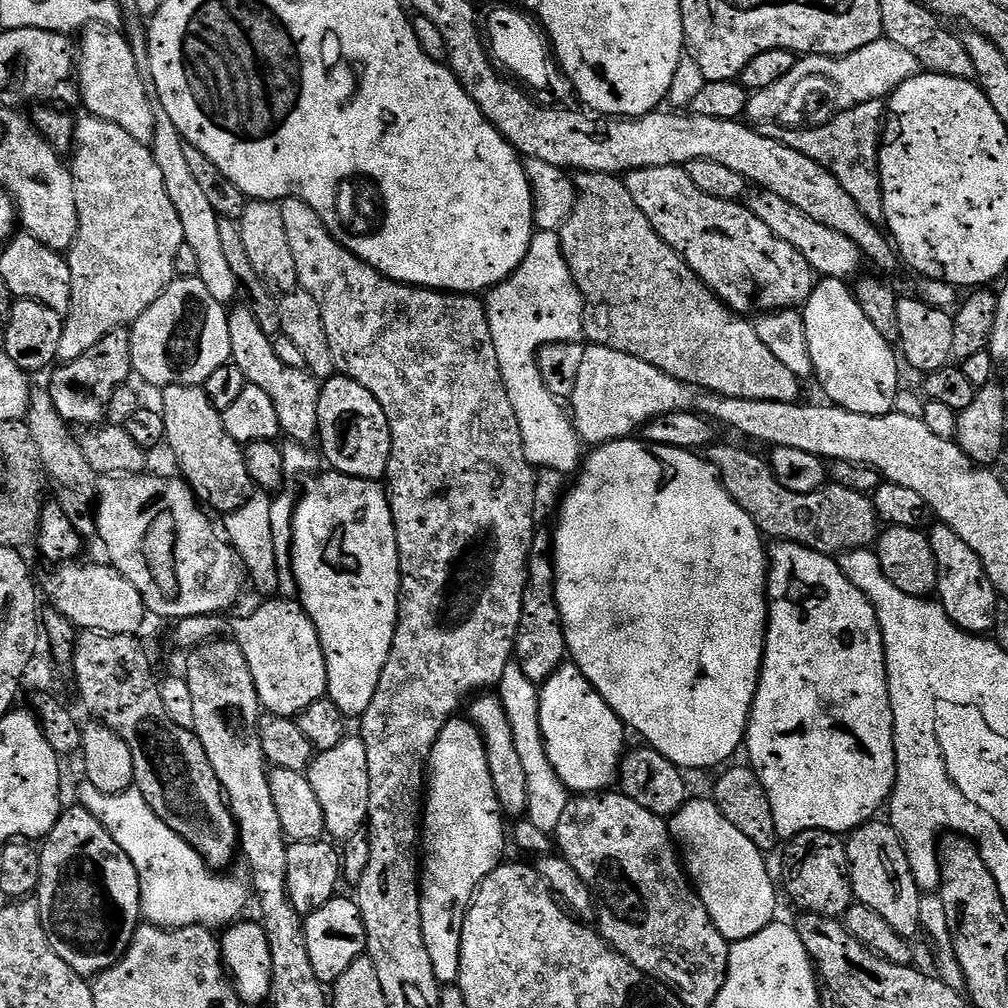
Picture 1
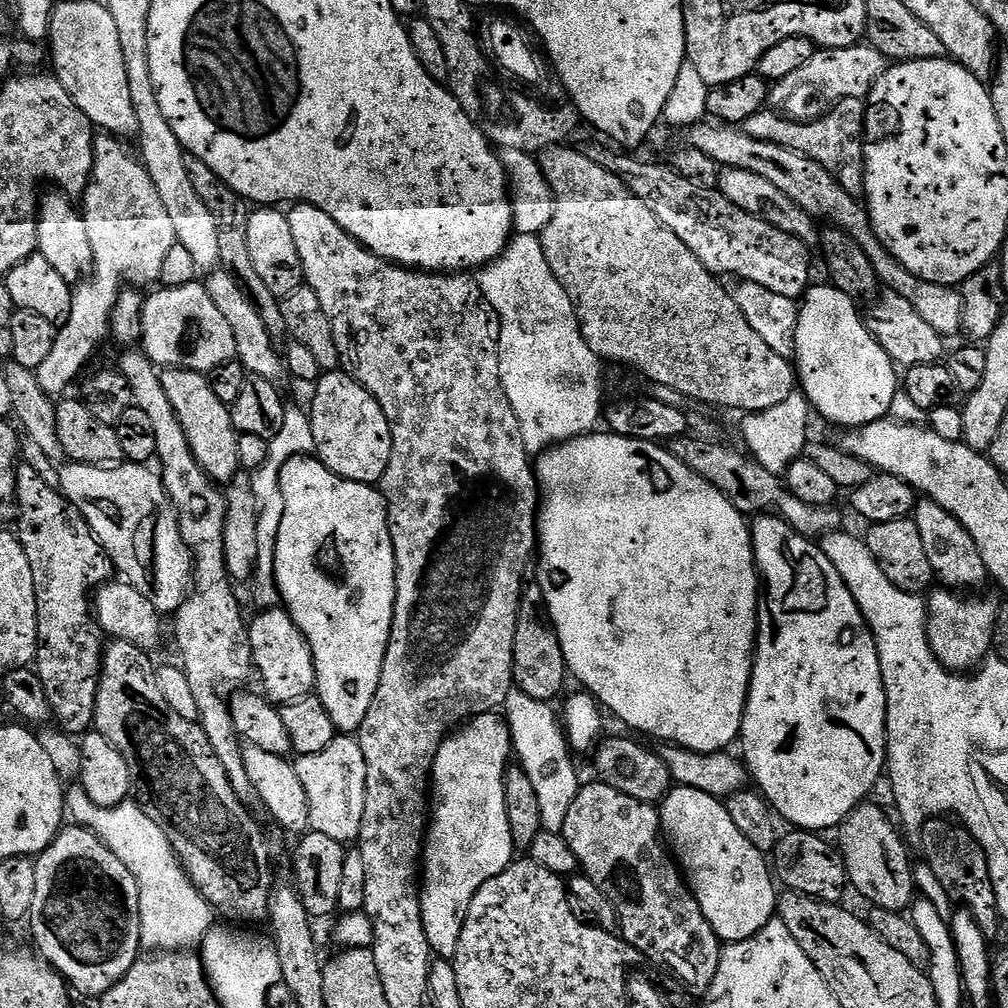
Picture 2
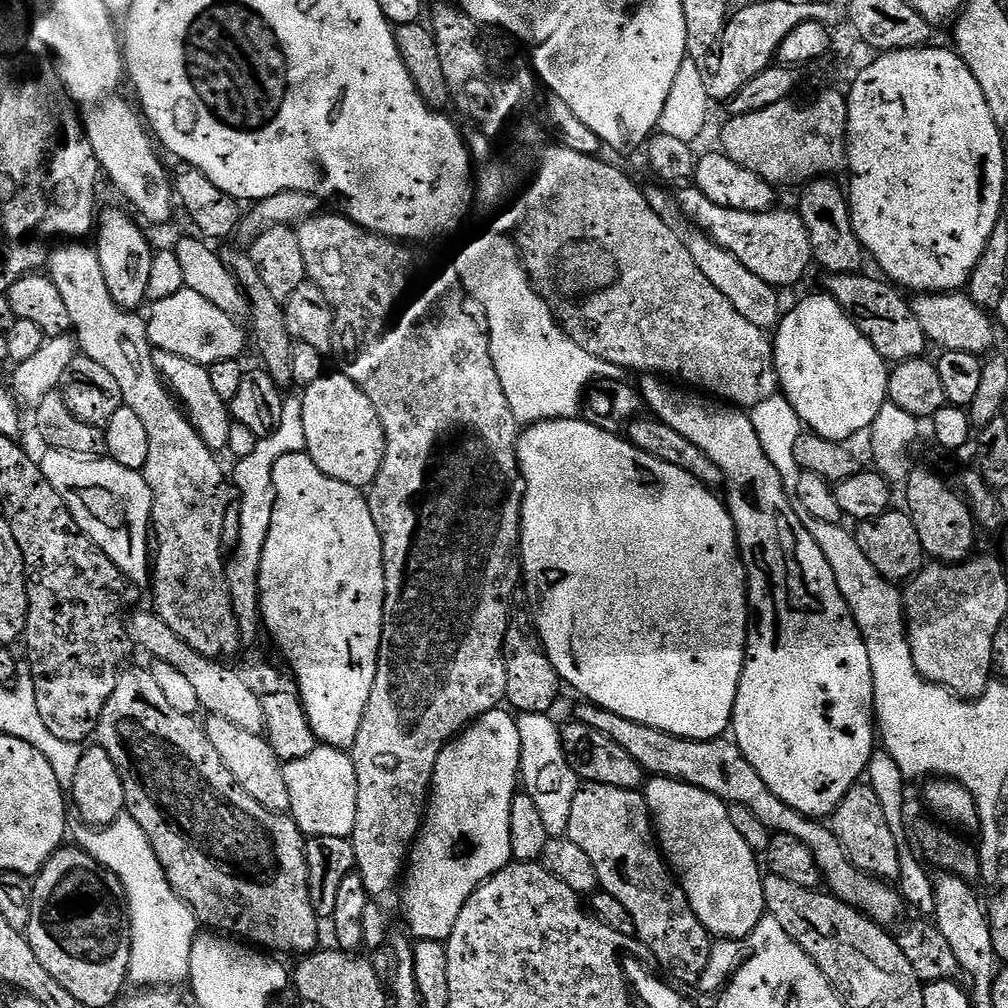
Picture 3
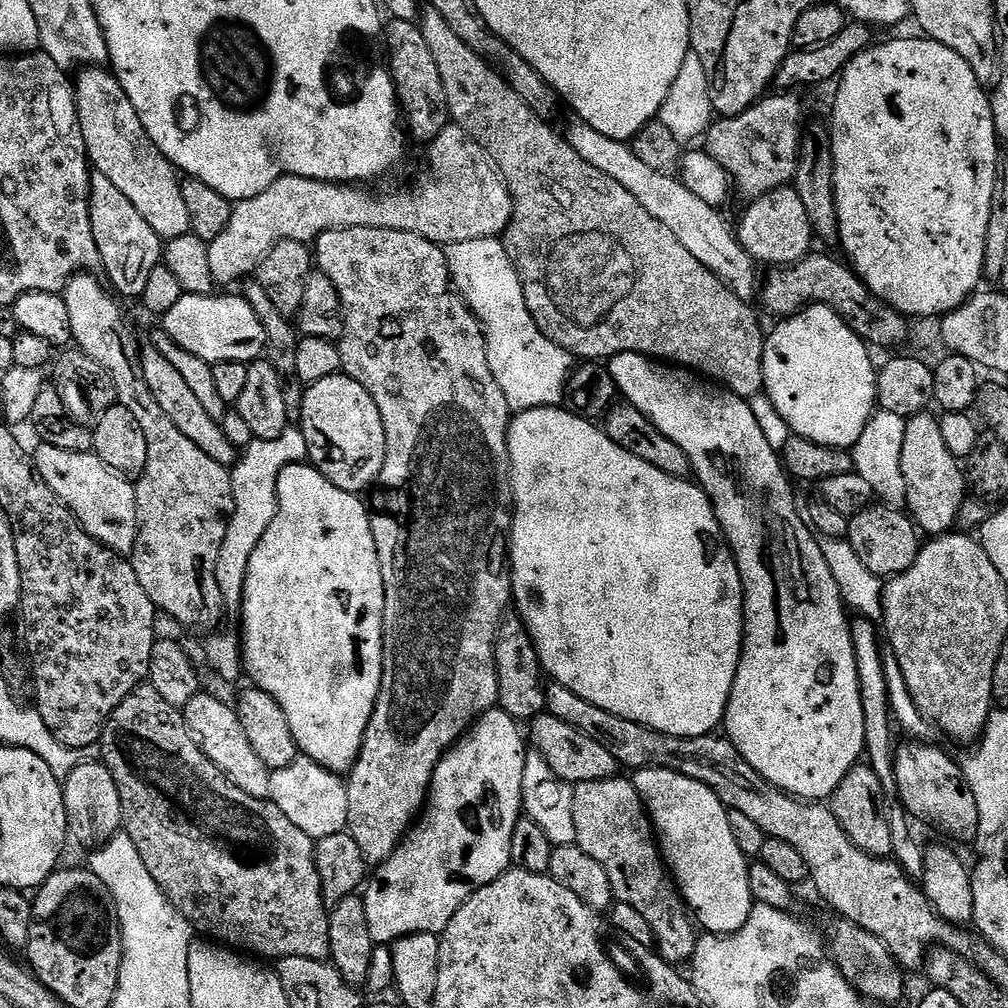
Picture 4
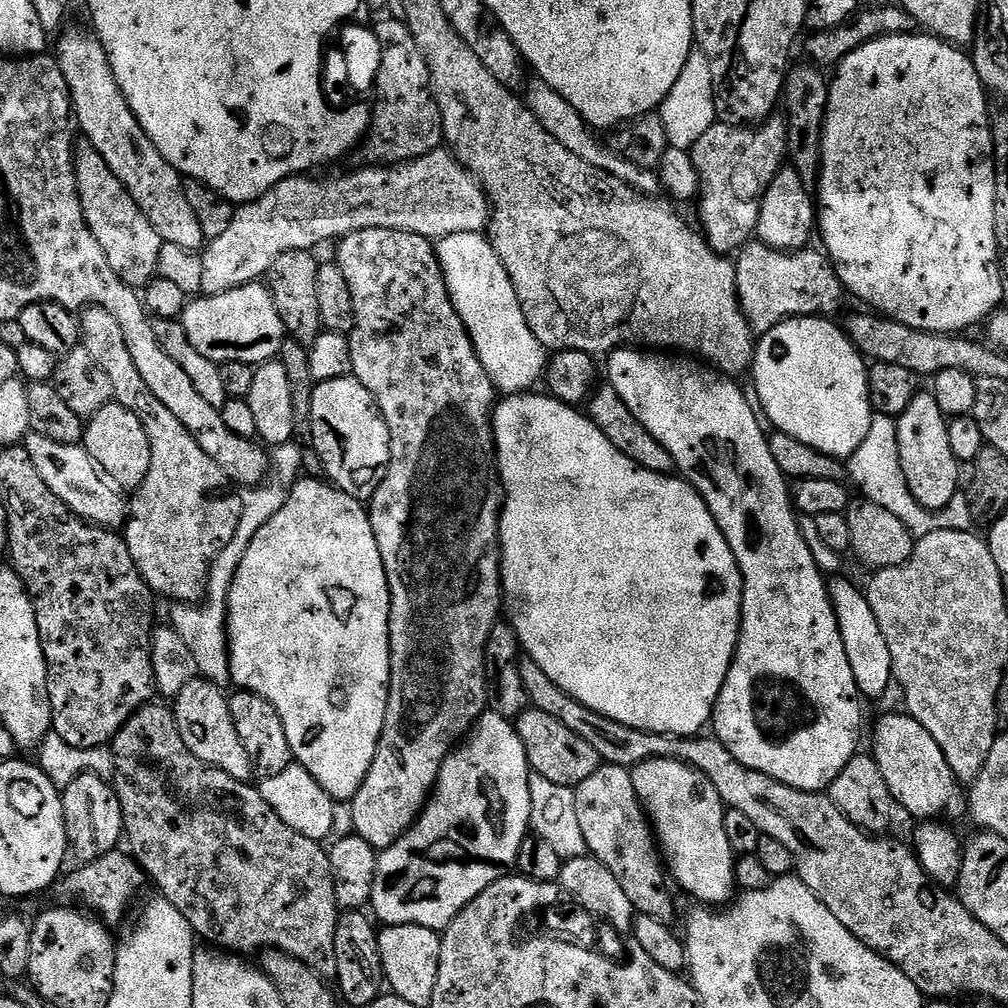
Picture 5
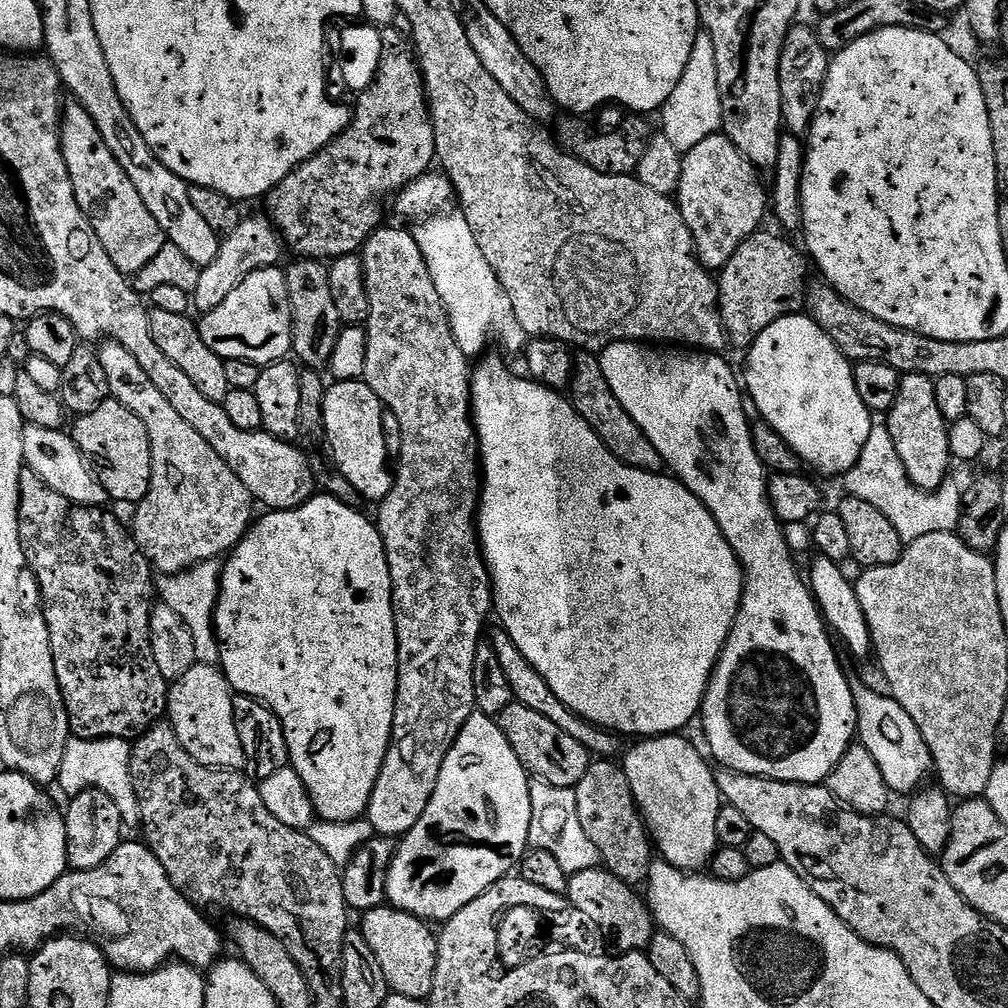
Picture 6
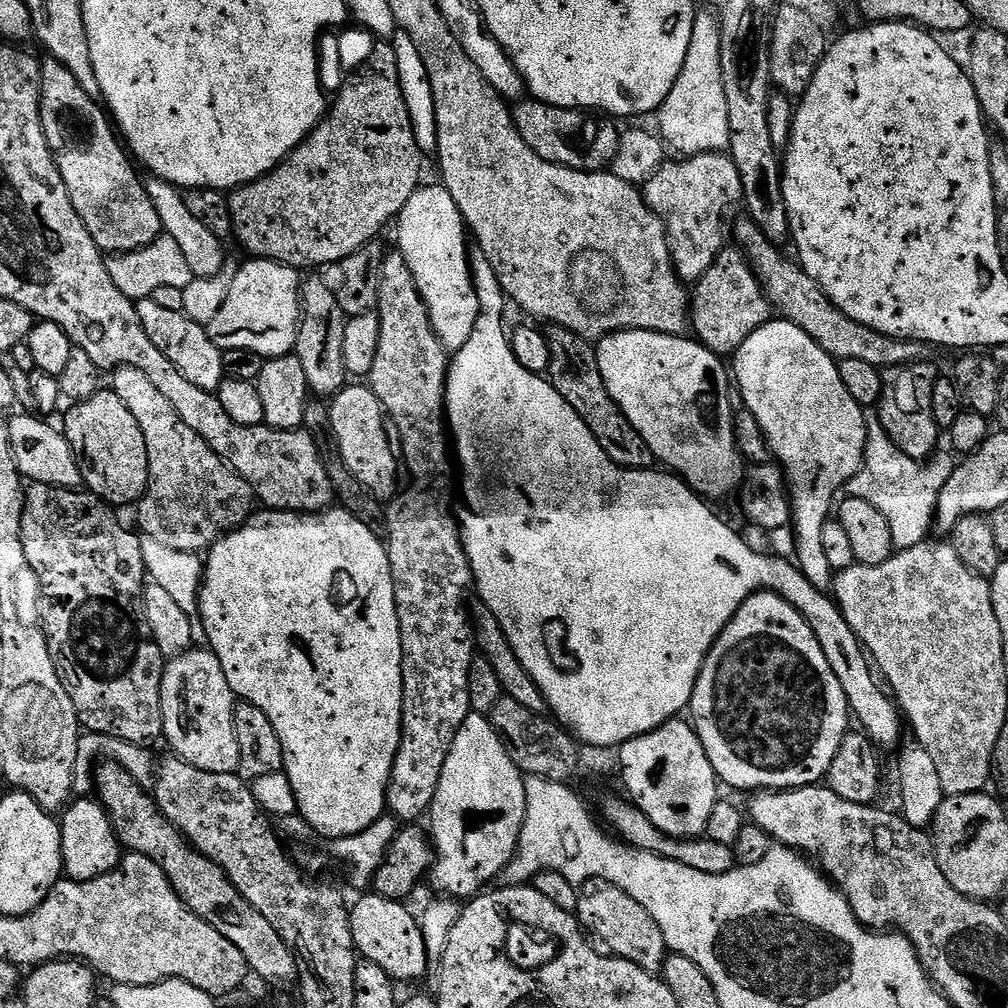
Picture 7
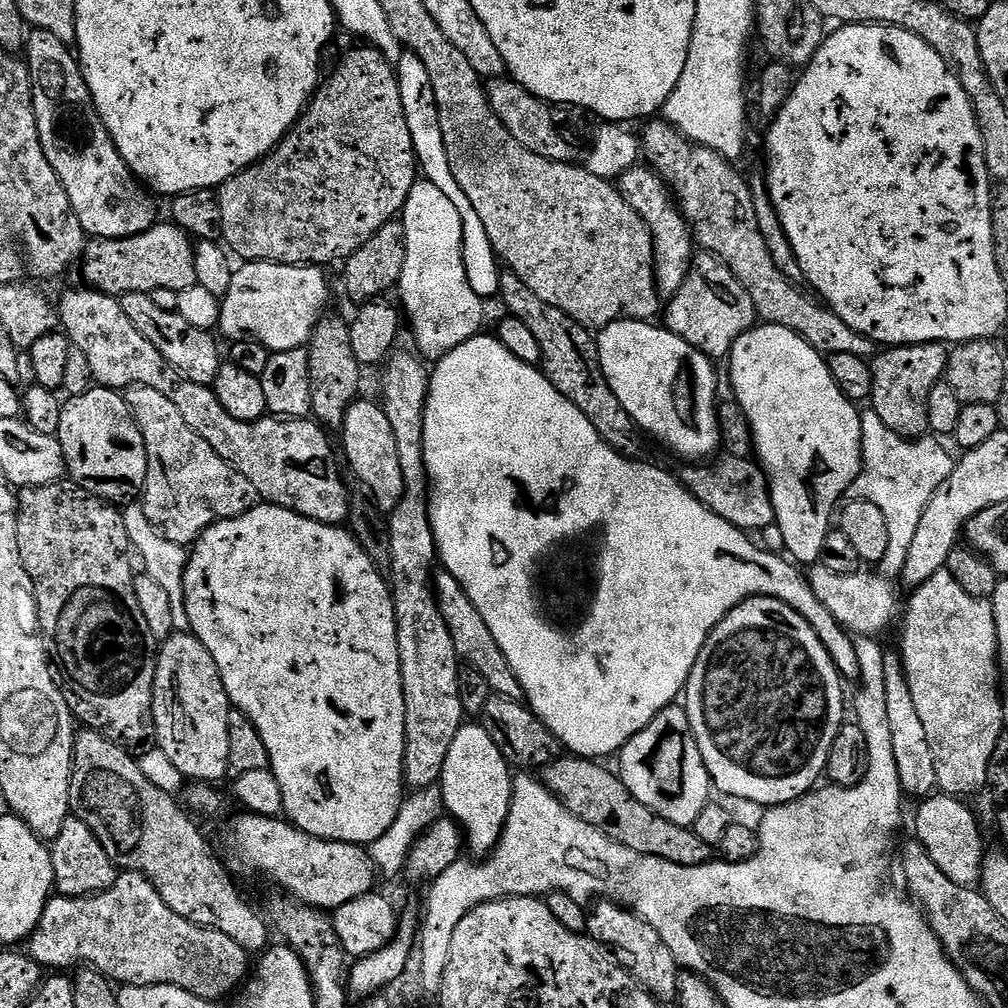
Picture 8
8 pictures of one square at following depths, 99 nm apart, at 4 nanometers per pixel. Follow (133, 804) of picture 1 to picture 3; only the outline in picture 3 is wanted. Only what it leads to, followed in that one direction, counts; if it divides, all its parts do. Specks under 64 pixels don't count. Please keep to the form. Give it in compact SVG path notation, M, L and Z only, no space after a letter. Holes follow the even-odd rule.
M72 814L66 832L75 847L90 854L122 882L128 900L128 921L132 924L129 981L141 984L139 987L144 990L184 984L189 979L191 944L198 933L198 921L190 906L174 894L146 830L127 814L104 828L94 828Z

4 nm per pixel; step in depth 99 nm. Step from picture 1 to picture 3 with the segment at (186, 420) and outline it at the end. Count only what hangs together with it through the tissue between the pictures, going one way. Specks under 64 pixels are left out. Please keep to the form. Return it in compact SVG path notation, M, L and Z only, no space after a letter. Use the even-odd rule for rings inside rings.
M161 348L155 349L152 357L154 366L164 377L172 395L184 409L188 421L194 425L202 442L206 442L210 451L217 454L223 453L230 442L230 426L234 421L230 405L222 402L222 397L214 390L207 367L198 362L190 362L190 358L182 358L182 354L170 354L170 350Z

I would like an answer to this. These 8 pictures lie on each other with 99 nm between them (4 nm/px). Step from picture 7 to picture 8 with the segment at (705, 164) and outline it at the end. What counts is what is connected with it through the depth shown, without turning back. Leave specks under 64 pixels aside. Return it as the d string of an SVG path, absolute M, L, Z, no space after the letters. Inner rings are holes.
M637 166L626 170L615 181L616 188L630 202L630 206L640 217L652 235L654 246L654 266L656 267L656 288L661 297L670 298L682 290L682 282L686 282L686 274L692 265L694 255L694 241L692 229L687 220L680 213L680 206L676 203L669 187L663 178L647 166Z

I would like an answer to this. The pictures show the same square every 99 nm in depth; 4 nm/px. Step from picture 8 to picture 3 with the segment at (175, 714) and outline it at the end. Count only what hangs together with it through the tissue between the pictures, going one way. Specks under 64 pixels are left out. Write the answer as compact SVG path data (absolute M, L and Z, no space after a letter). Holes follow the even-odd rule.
M208 716L203 721L203 726L206 738L210 738L214 750L218 750L226 770L234 774L238 786L242 786L242 790L246 790L246 794L250 794L250 798L254 798L254 802L258 802L266 810L287 813L290 809L290 794L286 790L284 769L267 739L258 734L250 734L247 730L241 730L240 727L226 722L226 718L217 716Z

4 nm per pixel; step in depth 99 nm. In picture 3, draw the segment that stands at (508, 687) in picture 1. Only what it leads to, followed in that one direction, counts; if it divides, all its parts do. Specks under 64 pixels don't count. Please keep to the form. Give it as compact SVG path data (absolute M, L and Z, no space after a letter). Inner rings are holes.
M520 714L516 716L516 725L520 739L520 780L523 791L530 798L534 798L534 806L538 806L538 811L542 814L542 822L546 825L549 837L560 838L568 831L570 806L574 806L574 798L582 787L582 781L574 774L570 762L566 762L566 754L560 737L561 725L555 724L552 718L548 714Z

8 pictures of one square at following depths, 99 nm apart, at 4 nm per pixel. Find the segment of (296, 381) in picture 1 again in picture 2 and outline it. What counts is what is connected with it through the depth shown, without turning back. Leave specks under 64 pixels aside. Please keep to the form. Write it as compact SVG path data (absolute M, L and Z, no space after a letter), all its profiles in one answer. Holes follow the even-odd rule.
M213 270L207 273L206 287L210 299L214 301L214 306L218 306L218 311L222 313L222 318L226 318L230 330L234 330L235 359L240 361L249 376L266 378L272 384L279 385L280 379L285 379L286 376L283 355L278 351L277 345L273 344L266 330L266 322L262 322L260 311L252 303L247 292L244 292L242 286L238 286L238 282L234 282L234 278L223 270Z

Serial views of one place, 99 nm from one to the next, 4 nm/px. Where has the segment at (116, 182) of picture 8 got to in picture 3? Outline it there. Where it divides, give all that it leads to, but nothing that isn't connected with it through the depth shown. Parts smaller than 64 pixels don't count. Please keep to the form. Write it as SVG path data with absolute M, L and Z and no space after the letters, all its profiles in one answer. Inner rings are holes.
M108 208L99 213L94 247L98 262L102 262L102 274L106 274L106 287L110 289L110 298L114 298L120 308L140 310L148 300L147 286L154 255L154 248L148 245L143 230L122 209Z

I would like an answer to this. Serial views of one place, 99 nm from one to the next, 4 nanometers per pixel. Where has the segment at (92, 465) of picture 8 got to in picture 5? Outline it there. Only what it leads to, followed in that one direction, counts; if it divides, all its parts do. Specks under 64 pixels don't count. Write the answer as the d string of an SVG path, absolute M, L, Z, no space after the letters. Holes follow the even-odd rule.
M107 404L98 410L98 414L91 416L84 430L82 446L117 489L139 488L146 478L146 470L150 470L150 438L146 438L146 430L142 422L138 422L138 414L126 410L126 406L121 404Z

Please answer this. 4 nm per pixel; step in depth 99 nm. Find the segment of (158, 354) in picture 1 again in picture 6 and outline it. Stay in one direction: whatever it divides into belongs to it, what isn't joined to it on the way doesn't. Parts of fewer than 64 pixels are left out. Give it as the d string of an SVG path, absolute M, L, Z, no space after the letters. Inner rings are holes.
M279 267L254 270L214 310L198 320L202 342L224 360L273 364L292 352L292 311L286 278Z

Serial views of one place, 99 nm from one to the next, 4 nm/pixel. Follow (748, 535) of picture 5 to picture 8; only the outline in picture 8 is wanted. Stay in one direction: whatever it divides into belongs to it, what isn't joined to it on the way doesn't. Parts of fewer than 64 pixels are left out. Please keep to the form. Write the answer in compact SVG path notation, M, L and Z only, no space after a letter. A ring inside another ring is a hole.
M619 319L599 329L596 345L604 377L610 390L618 394L618 402L622 402L626 414L630 414L641 433L649 432L654 439L661 440L670 451L677 452L684 462L707 461L715 457L721 447L718 389L716 390L717 365L711 356L690 346L690 342L678 338L678 334L669 332L663 326L655 328L656 326L646 320ZM752 596L748 600L743 600L730 614L726 614L724 621L708 636L708 641L698 654L698 662L694 662L688 686L682 693L682 707L688 712L692 733L698 742L698 750L702 754L715 791L725 792L736 800L749 800L752 804L764 804L763 806L791 804L792 801L799 800L801 796L813 791L825 775L830 746L834 746L834 738L840 725L846 720L843 686L845 687L840 672L834 666L830 654L826 654L826 646L818 642L818 634L812 629L810 622L802 618L802 614L798 614L793 608L786 606L786 602L777 600L775 596Z

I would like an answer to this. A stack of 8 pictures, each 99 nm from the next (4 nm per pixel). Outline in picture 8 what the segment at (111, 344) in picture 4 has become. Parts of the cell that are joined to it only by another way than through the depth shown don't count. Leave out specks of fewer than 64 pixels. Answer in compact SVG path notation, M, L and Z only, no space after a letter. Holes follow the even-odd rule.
M134 386L127 389L126 399L146 442L148 480L142 493L146 518L170 542L191 546L211 524L241 516L256 507L254 486L230 462L223 460L206 438L186 426L186 418L182 418L178 406L166 394Z

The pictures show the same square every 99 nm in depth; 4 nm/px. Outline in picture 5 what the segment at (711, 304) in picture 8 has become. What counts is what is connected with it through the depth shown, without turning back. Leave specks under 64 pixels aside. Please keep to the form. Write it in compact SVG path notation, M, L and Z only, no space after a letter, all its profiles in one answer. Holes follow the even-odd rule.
M749 242L740 249L735 257L736 297L753 333L763 334L778 326L783 320L793 320L795 316L835 317L835 312L844 304L846 293L844 283L838 278L836 268L823 251L809 246L798 252L779 252L759 242Z

